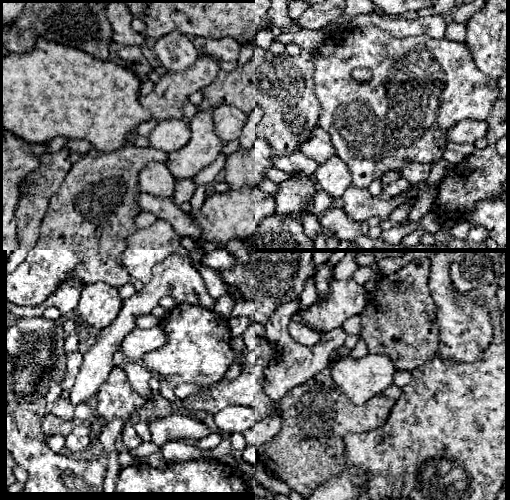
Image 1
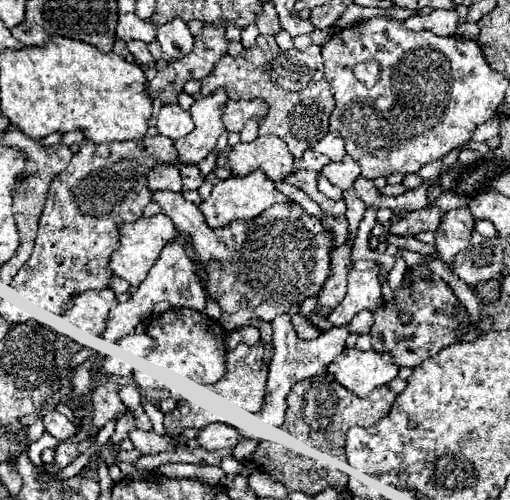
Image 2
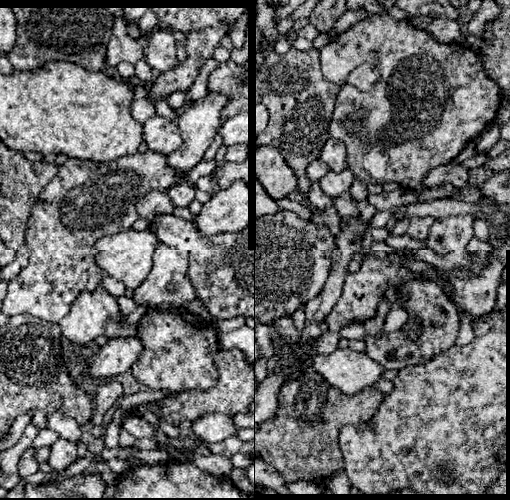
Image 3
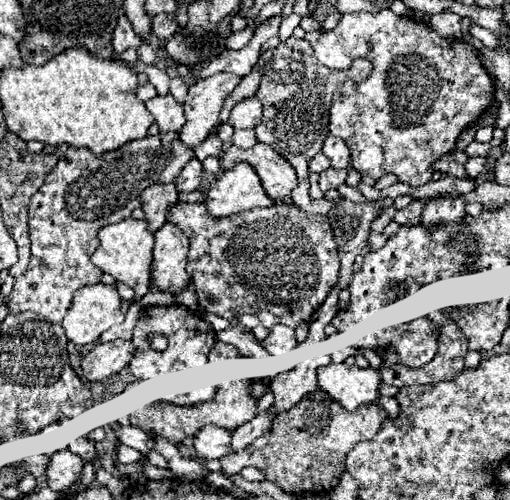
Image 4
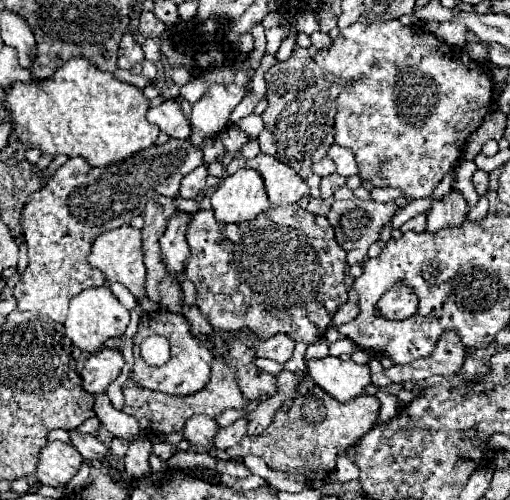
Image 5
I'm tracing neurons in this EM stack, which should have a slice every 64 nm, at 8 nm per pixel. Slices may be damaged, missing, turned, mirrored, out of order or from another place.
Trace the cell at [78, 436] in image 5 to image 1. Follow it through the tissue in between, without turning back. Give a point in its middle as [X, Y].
[63, 410]

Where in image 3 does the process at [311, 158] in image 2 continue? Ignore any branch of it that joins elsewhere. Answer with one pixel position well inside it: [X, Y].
[317, 170]

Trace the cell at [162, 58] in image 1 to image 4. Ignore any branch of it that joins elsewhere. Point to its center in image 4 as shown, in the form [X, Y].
[165, 26]

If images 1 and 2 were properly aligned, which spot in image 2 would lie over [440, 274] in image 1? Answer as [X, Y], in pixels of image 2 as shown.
[449, 263]

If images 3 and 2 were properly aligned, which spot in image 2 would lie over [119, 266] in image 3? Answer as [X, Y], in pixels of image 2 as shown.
[124, 263]

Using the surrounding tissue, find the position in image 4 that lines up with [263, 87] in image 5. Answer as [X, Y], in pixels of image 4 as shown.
[259, 76]

